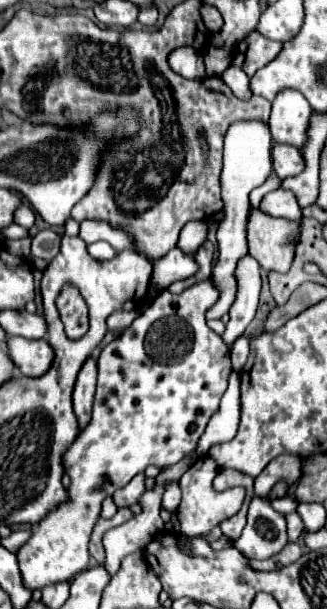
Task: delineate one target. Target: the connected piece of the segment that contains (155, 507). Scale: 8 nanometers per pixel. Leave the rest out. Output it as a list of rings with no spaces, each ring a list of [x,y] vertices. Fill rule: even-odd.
[[[194,453],[194,455],[190,455],[190,459],[182,459],[182,463],[176,463],[174,467],[162,469],[162,471],[160,471],[160,475],[156,477],[156,487],[154,487],[154,489],[150,489],[150,491],[146,491],[146,493],[142,495],[142,501],[140,501],[140,505],[142,505],[142,513],[140,513],[140,515],[136,515],[136,517],[132,517],[132,519],[130,519],[130,521],[126,521],[124,525],[110,529],[110,531],[104,535],[104,547],[106,547],[106,561],[104,561],[104,569],[106,569],[110,575],[116,575],[116,573],[118,573],[120,563],[122,563],[122,559],[124,559],[126,555],[136,553],[136,551],[144,551],[144,547],[146,547],[146,545],[154,539],[154,535],[156,535],[156,533],[160,533],[160,531],[164,529],[164,521],[162,521],[162,517],[160,517],[162,483],[166,483],[166,479],[176,479],[176,481],[178,481],[178,479],[186,473],[186,469],[194,463],[194,459],[196,459],[196,453]]]

